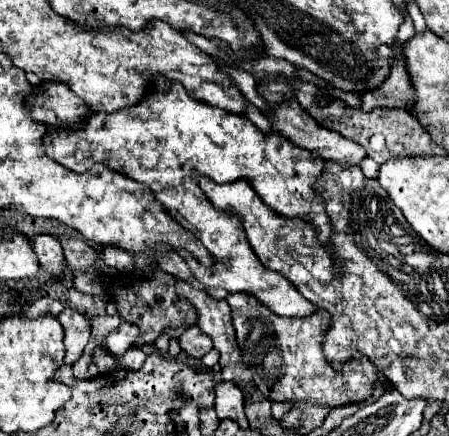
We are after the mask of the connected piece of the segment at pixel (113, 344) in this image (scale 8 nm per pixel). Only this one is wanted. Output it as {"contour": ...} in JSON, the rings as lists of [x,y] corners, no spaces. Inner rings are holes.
{"contour":[[[121,321],[121,325],[105,337],[105,347],[107,347],[113,355],[123,357],[123,353],[131,347],[131,343],[133,343],[133,339],[135,339],[137,335],[139,335],[137,325],[127,323],[127,321]]]}

